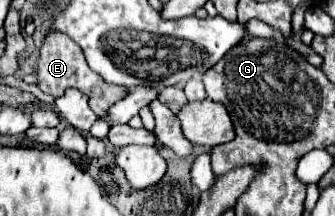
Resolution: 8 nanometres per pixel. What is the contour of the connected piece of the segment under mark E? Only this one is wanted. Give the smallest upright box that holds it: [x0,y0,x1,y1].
[35,31,129,117]

